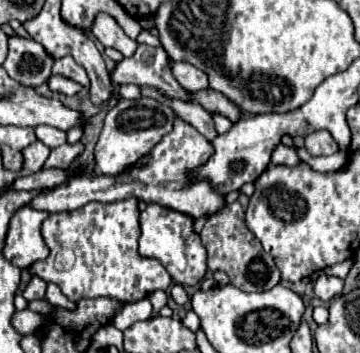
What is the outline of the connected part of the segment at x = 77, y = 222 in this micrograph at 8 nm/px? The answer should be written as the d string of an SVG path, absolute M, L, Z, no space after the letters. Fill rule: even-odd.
M130 197L114 203L88 203L76 211L52 213L42 223L42 237L50 249L50 255L32 263L28 271L48 283L56 283L70 301L108 297L120 303L134 303L150 297L158 289L166 291L172 285L172 277L158 259L148 259L138 253L138 199ZM64 247L76 253L76 263L70 271L56 271L54 255Z

